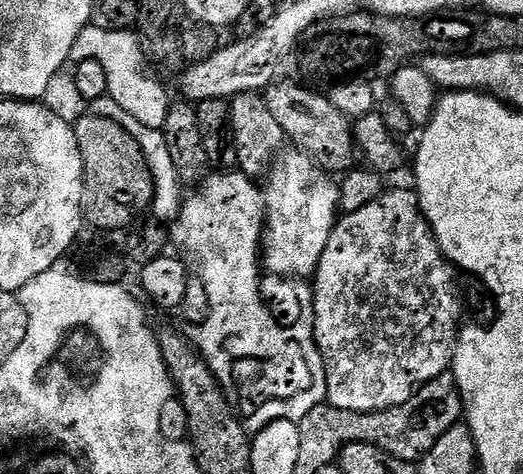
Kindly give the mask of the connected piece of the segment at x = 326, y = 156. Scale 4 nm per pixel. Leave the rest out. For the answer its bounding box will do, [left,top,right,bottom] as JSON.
[263,80,354,176]

